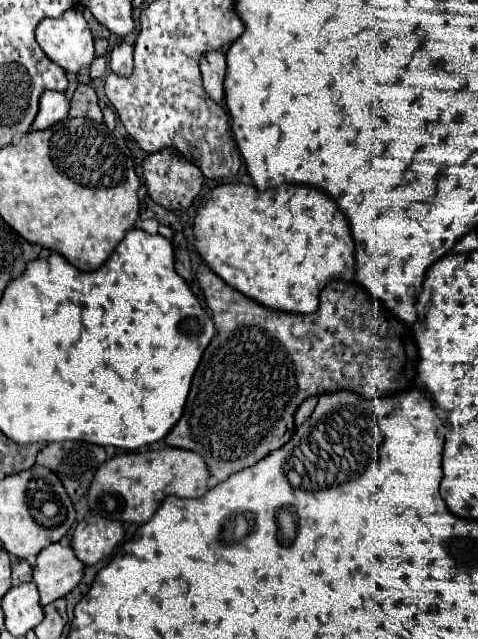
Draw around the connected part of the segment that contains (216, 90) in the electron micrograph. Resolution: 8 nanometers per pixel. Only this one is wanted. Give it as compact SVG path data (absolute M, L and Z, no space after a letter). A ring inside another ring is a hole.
M208 52L200 60L200 70L204 78L204 90L216 104L224 104L224 78L226 78L226 58L222 52Z

